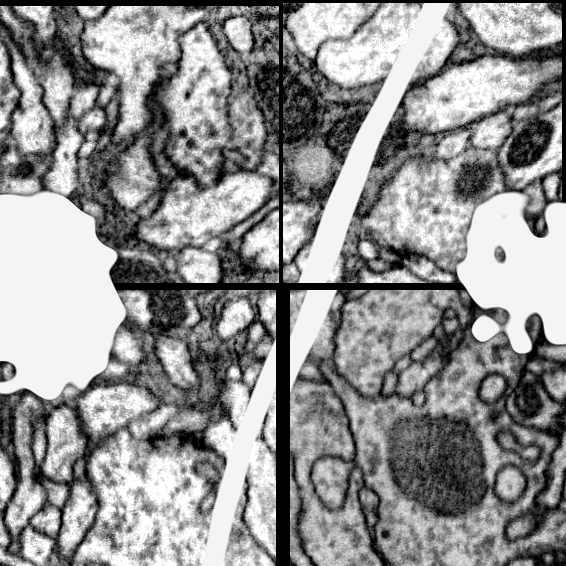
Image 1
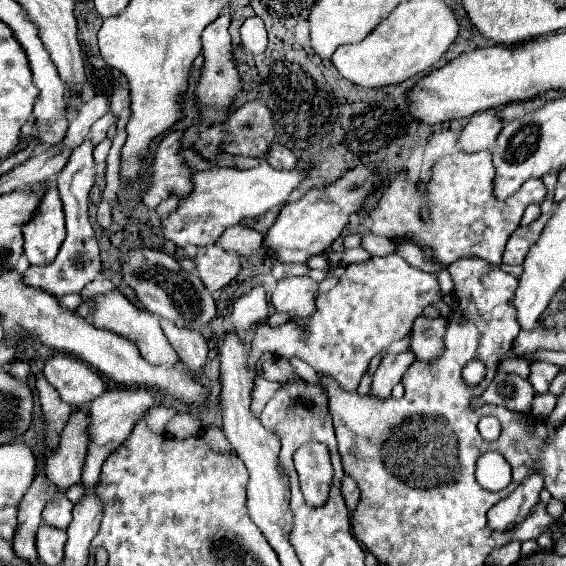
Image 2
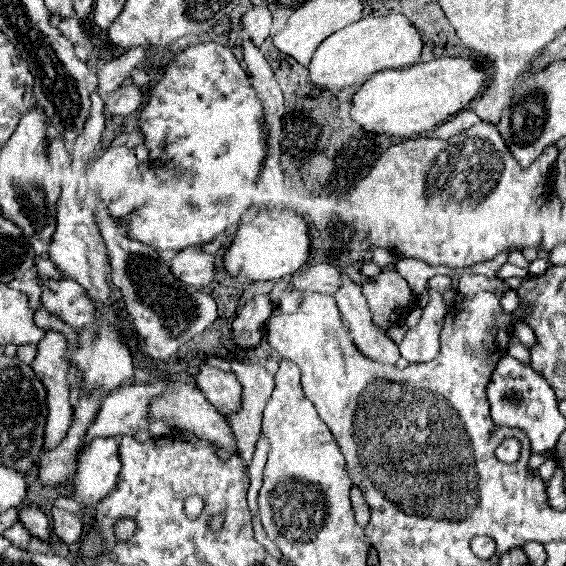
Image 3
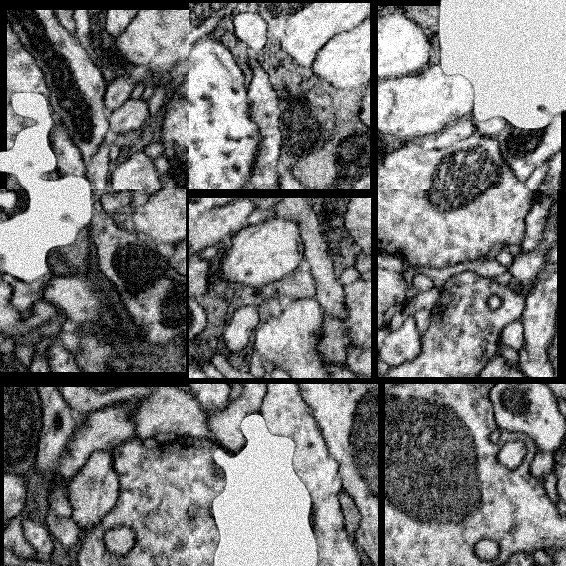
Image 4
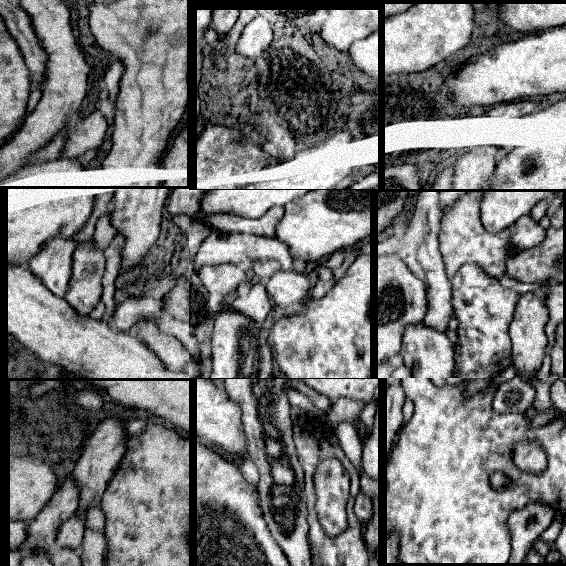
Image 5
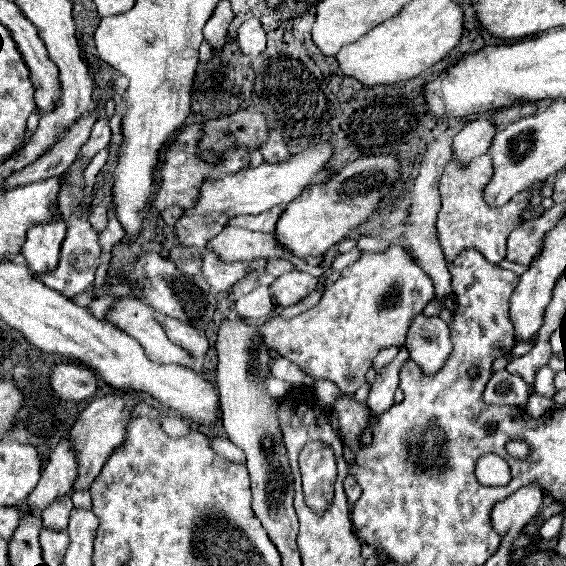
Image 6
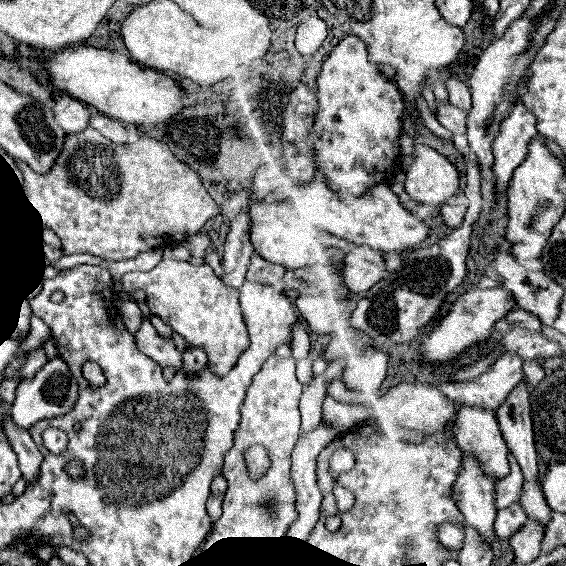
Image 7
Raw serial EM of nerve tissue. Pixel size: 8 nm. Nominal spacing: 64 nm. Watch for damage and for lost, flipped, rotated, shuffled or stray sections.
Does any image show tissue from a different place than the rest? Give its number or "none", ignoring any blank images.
none

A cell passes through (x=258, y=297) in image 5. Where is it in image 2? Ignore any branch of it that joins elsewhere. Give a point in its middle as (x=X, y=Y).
(x=252, y=309)

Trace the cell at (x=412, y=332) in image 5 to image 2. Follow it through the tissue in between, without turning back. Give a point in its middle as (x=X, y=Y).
(x=427, y=342)

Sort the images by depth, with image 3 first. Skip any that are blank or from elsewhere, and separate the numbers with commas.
3, 4, 7, 1, 2, 6, 5

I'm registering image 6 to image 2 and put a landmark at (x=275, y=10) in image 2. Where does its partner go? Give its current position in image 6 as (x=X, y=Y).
(x=275, y=10)

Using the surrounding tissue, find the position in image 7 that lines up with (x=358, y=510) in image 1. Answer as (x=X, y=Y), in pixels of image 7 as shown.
(x=226, y=493)

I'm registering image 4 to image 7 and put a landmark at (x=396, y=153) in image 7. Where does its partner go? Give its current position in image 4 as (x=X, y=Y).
(x=178, y=157)

